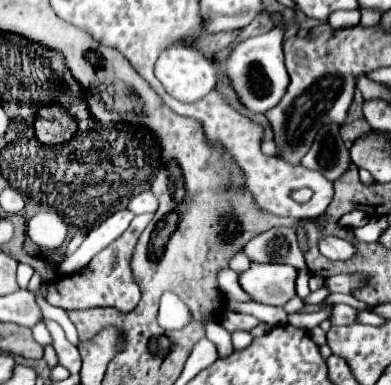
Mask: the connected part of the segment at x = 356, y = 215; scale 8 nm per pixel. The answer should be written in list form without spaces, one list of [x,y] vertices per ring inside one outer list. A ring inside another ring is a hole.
[[[349,211],[349,213],[345,213],[341,219],[339,219],[339,223],[343,225],[343,227],[363,227],[365,223],[367,223],[367,213],[365,211]]]

